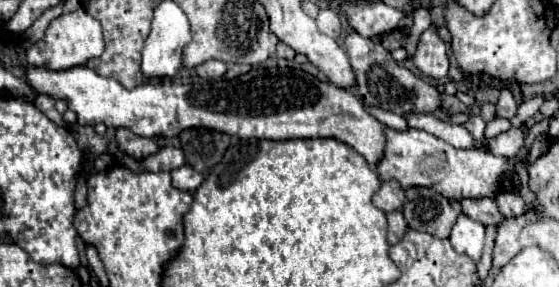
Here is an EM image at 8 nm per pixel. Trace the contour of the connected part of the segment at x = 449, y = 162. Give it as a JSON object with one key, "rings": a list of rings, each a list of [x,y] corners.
{"rings":[[[387,128],[385,154],[375,164],[373,170],[379,176],[379,180],[397,180],[403,188],[427,186],[427,188],[437,190],[445,198],[461,200],[461,198],[481,198],[481,196],[493,198],[503,174],[511,178],[515,188],[519,188],[519,182],[517,182],[519,166],[521,166],[521,162],[513,166],[513,164],[509,164],[509,158],[499,158],[485,150],[455,148],[423,130]]]}

